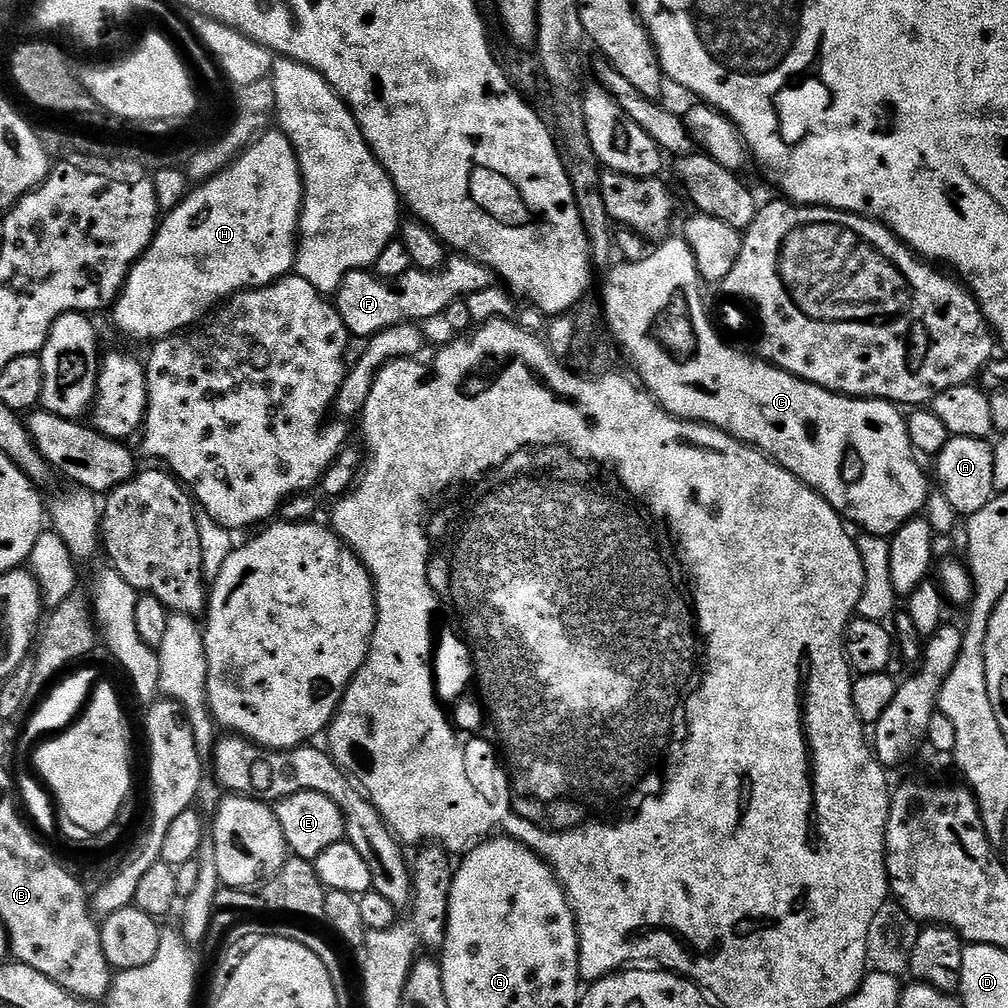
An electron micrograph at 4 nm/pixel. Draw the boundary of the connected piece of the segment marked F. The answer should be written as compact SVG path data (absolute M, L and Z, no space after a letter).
M456 254L445 259L444 267L435 272L423 272L413 266L406 274L393 280L383 280L372 270L352 272L334 293L334 303L353 337L371 338L399 324L423 322L422 320L432 320L435 316L436 319L443 317L455 299L486 291L497 280L496 273L491 272L486 265L479 264L466 255Z

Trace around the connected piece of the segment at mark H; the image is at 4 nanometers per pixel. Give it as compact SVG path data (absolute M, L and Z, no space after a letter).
M269 130L259 136L254 143L248 145L248 149L242 152L239 158L233 160L223 172L203 181L196 186L196 189L193 187L181 203L159 221L156 237L153 238L150 247L136 261L136 265L128 272L128 281L124 283L124 289L120 291L120 296L116 299L114 313L116 312L117 326L132 340L148 340L147 342L165 340L168 336L175 336L199 325L213 309L223 304L229 296L235 296L237 292L247 292L249 288L265 288L266 285L289 275L296 262L300 210L303 207L304 180L300 177L300 163L296 160L294 146L283 132Z

